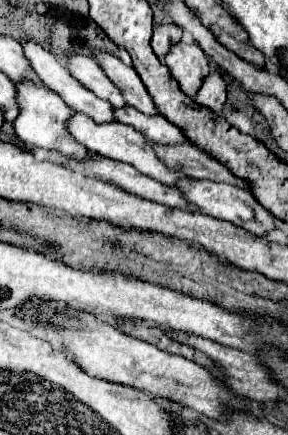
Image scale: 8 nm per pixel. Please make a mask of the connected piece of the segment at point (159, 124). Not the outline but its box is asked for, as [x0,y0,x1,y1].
[115,106,187,144]

